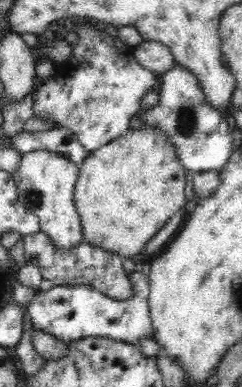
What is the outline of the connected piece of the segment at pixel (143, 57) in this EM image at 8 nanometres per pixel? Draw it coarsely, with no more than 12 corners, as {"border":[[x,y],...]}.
{"border":[[143,40],[133,56],[158,75],[176,64],[171,50],[157,41]]}

